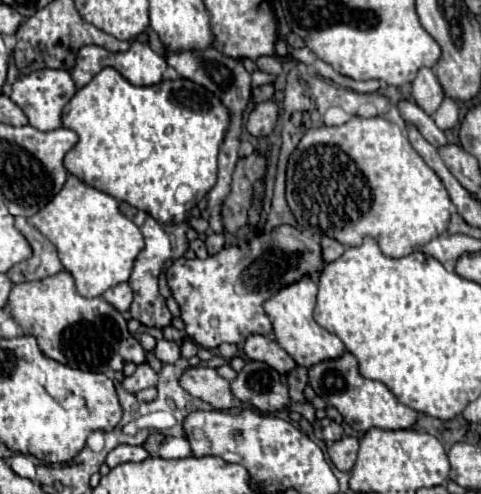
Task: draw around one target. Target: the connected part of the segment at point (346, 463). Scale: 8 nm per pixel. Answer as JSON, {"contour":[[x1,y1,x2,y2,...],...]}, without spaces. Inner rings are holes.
{"contour":[[342,437,328,445,328,457,340,471,350,471,354,467,358,455,358,439,356,437]]}

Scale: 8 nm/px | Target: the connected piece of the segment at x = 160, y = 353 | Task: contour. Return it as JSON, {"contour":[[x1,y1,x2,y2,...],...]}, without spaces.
{"contour":[[158,341,156,343,156,349,154,349,154,355,162,361,162,363,176,363,180,359,180,347,174,343,174,341]]}

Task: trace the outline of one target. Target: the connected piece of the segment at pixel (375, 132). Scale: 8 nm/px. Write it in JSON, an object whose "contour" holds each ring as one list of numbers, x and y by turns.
{"contour":[[358,115,340,127,308,129,302,135,286,167,286,201,302,229,332,237,346,247,360,245,370,235,386,257,406,257,444,233,450,223,452,205,440,177,414,151,398,125,384,117,362,119]]}

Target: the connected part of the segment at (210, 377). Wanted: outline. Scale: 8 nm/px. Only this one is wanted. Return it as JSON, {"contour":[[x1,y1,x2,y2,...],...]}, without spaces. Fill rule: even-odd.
{"contour":[[184,367,180,385,192,397,206,401,214,409,230,409,236,405,230,383,220,377,212,367]]}

